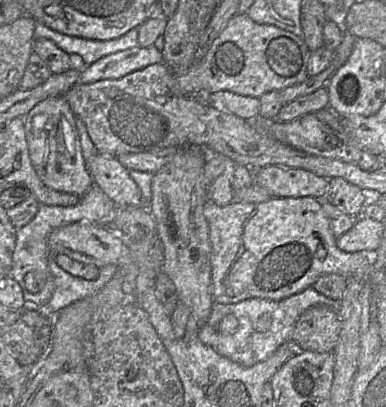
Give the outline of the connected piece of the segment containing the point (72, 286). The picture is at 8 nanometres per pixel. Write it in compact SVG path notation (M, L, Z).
M53 255L50 256L48 263L55 284L53 295L45 306L49 313L58 313L71 303L96 294L117 270L117 265L106 265L99 268L96 279L86 280L73 276L62 269L55 262Z

